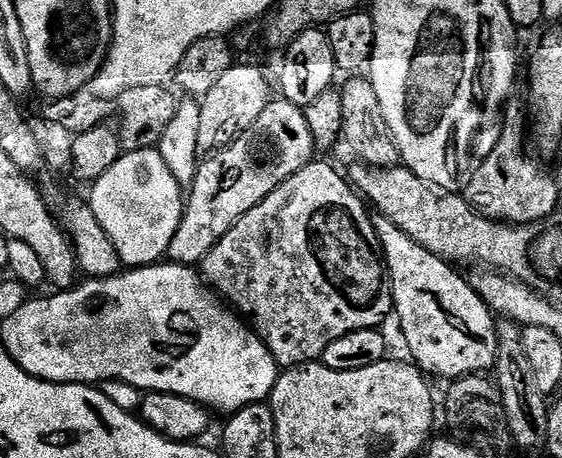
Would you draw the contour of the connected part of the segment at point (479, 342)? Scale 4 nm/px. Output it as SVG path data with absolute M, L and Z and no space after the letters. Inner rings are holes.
M375 215L373 222L382 252L386 255L390 281L394 284L396 320L398 316L402 323L402 336L410 347L409 359L431 377L457 378L489 373L498 360L498 326L494 312L482 301L471 281L466 276L462 277L457 267L451 266L436 254L424 250L424 246L420 246L412 238L408 238L408 234L404 234L400 226L388 222L388 218Z

